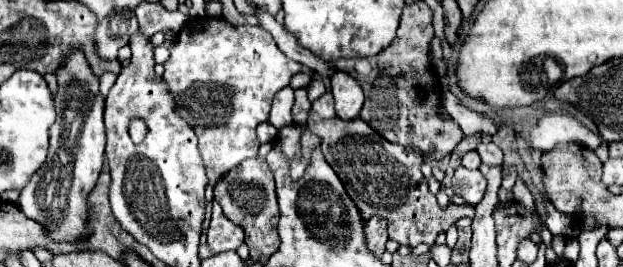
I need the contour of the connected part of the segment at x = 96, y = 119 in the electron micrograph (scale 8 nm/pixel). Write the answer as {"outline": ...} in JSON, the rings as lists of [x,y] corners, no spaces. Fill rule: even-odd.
{"outline":[[[75,52],[63,70],[57,72],[59,92],[55,98],[55,110],[57,120],[49,128],[49,152],[47,160],[29,178],[27,186],[21,190],[21,196],[17,200],[17,206],[21,212],[35,220],[37,224],[49,228],[49,238],[61,240],[61,242],[77,242],[77,238],[85,238],[89,234],[89,214],[87,214],[87,196],[93,190],[101,166],[103,166],[103,150],[105,150],[105,126],[103,126],[103,108],[105,98],[99,90],[99,80],[93,76],[91,68],[85,62],[83,52]],[[75,86],[77,98],[85,98],[83,102],[73,102],[73,90],[69,94],[69,88]]]}

